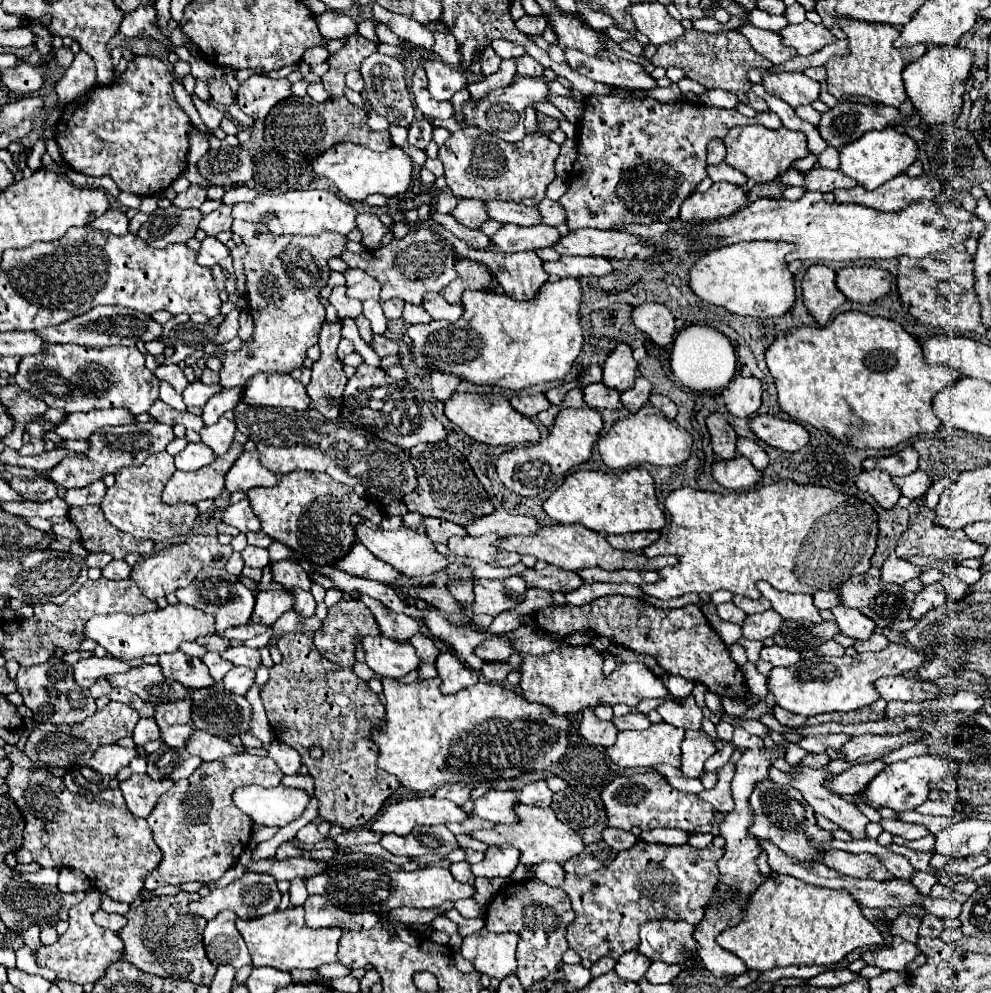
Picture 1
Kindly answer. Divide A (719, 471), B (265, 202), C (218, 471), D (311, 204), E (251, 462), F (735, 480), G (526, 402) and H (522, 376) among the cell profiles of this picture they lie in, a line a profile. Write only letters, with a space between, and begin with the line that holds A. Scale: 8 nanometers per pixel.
A F
B D
C
E
G
H

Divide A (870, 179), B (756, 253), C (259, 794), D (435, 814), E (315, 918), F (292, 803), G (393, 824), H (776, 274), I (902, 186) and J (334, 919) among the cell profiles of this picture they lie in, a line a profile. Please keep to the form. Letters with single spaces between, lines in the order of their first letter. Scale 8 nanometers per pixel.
A
B H
C F
D G
E J
I

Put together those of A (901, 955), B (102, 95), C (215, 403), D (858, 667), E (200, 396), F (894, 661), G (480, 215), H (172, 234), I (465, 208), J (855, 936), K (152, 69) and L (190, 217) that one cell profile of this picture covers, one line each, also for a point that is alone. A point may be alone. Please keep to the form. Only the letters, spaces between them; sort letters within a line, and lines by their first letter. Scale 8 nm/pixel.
A
B K
C
D F
E
G I
H L
J

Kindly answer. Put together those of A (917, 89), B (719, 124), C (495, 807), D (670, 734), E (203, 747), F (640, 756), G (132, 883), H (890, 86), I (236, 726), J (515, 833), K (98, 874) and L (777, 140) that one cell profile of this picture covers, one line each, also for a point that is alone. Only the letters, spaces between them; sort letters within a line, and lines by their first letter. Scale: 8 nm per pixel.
A
B
C
D F
E
G K
H
I
J
L

